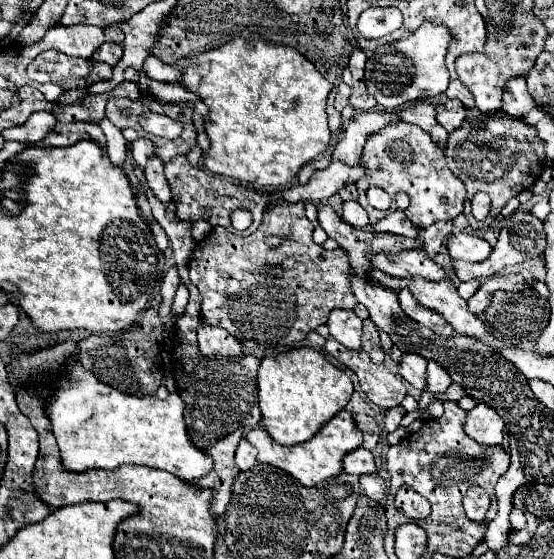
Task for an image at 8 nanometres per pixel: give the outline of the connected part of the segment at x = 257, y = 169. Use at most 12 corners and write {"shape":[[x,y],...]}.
{"shape":[[238,36],[189,58],[213,174],[289,186],[331,142],[331,84]]}

